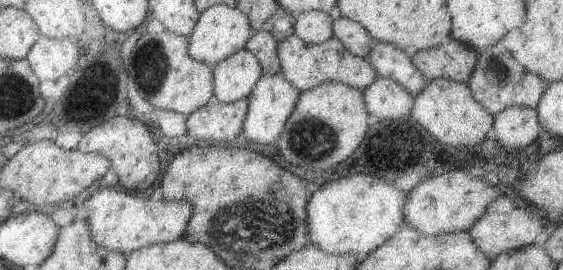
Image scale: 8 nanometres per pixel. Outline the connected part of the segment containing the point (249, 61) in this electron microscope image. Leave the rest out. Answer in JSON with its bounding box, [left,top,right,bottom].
[214,48,264,104]

